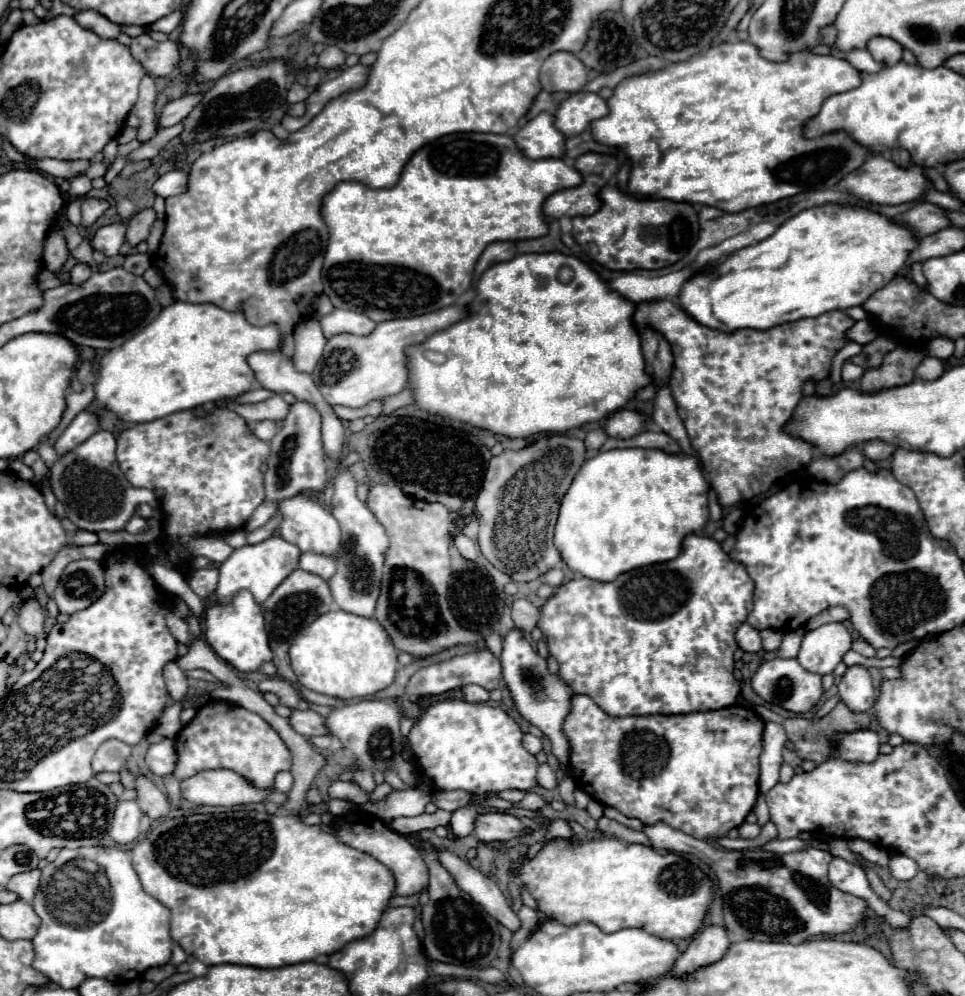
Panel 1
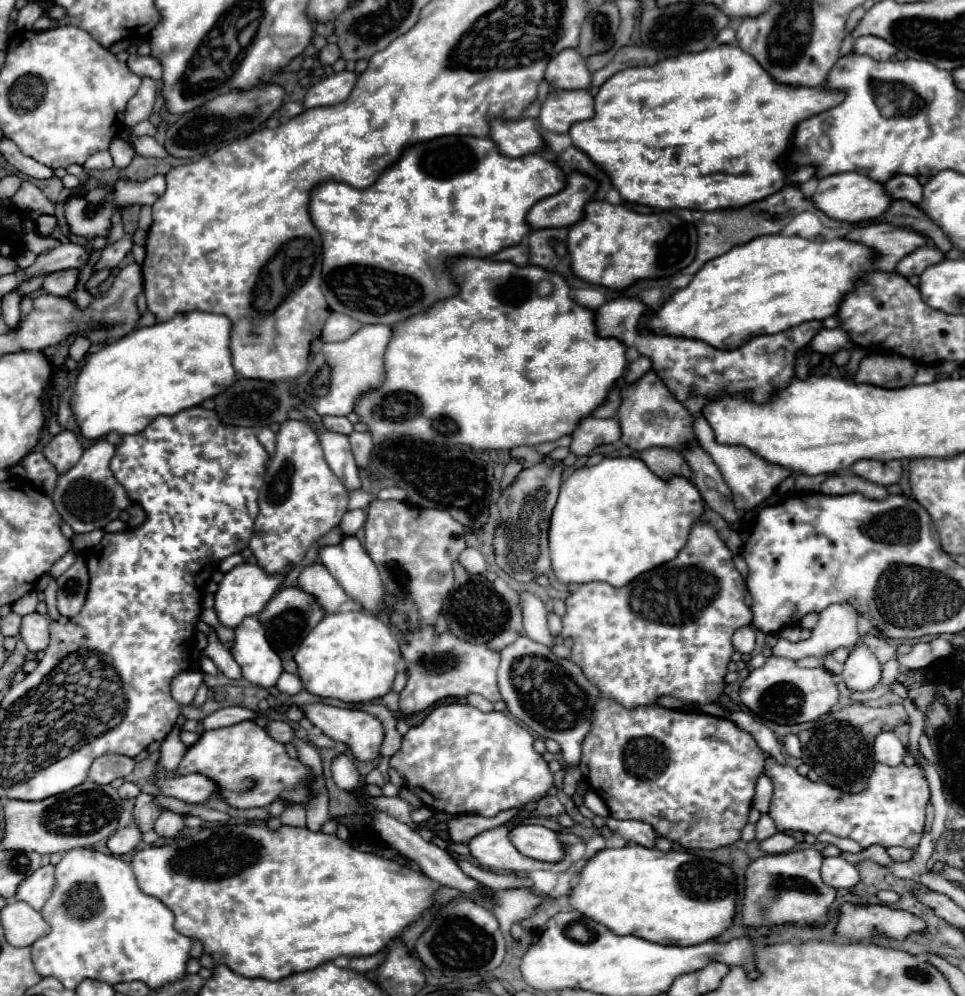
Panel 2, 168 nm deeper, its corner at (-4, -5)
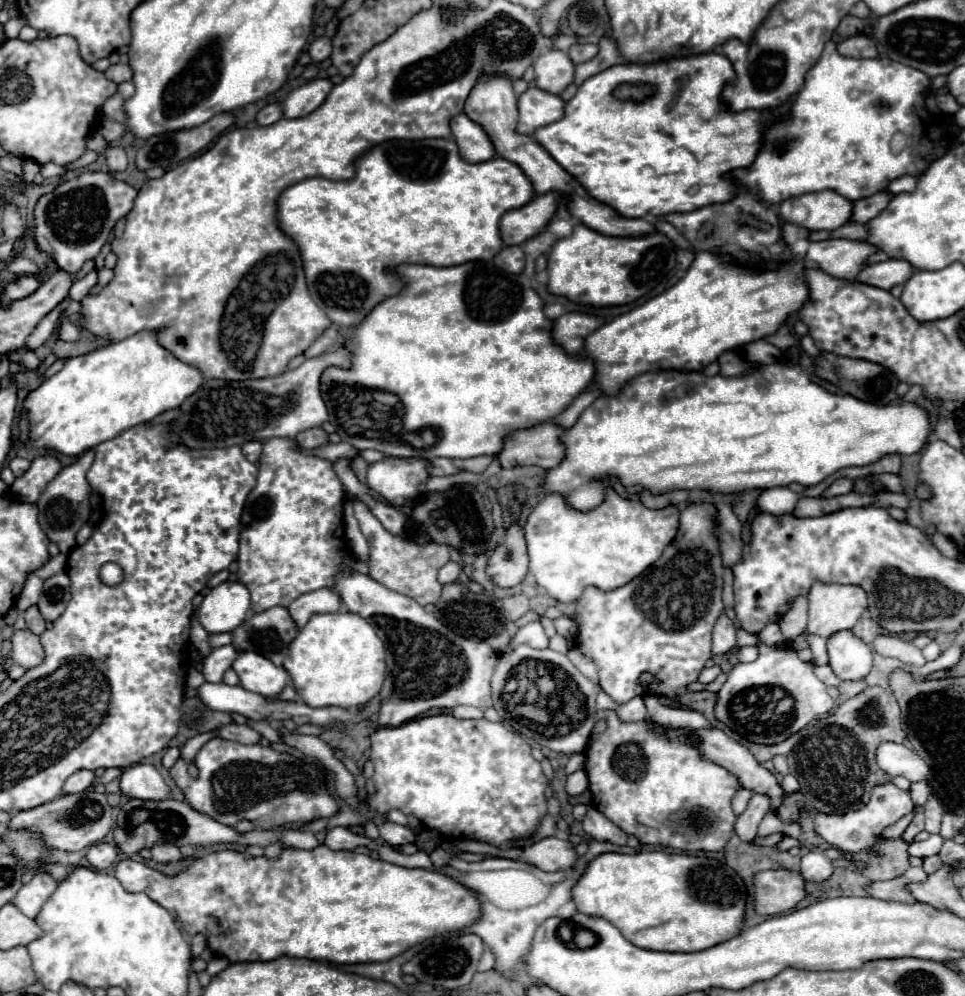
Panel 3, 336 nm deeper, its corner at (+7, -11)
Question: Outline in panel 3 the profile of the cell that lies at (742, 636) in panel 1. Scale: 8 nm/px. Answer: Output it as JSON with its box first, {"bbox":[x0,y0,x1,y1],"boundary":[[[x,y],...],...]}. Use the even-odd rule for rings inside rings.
{"bbox":[711,613,735,655],"boundary":[[[721,613],[715,627],[713,627],[713,645],[711,645],[711,653],[713,655],[723,655],[727,651],[731,651],[735,647],[735,627],[731,623],[731,619]]]}

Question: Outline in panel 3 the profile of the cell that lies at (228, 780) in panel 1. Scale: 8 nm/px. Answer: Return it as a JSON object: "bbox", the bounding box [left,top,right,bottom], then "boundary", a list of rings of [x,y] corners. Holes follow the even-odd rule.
{"bbox":[119,763,169,801],"boundary":[[[137,763],[123,769],[119,777],[121,793],[145,801],[161,801],[169,797],[169,787],[161,779],[159,771],[151,763]]]}

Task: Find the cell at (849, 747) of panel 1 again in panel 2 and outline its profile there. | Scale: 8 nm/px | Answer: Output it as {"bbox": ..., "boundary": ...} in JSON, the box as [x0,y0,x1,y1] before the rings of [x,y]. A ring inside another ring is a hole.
{"bbox":[874,733,908,765],"boundary":[[[880,733],[874,739],[874,757],[878,763],[884,765],[900,765],[904,755],[908,753],[908,747],[900,743],[900,739],[894,733]]]}

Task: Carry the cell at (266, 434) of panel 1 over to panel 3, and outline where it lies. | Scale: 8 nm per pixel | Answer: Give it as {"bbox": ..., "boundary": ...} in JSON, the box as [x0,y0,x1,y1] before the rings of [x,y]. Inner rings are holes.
{"bbox":[241,441,263,463],"boundary":[[[247,441],[245,445],[241,445],[241,451],[245,453],[245,457],[253,463],[259,461],[259,455],[261,455],[261,449],[263,449],[263,443],[261,441]]]}

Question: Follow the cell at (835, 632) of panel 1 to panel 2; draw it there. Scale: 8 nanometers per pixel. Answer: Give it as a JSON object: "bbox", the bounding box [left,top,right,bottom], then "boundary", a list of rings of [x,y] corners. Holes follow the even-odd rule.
{"bbox":[774,605,860,661],"boundary":[[[830,605],[820,613],[820,621],[812,629],[810,639],[798,643],[778,639],[778,643],[774,645],[774,655],[788,659],[802,659],[812,655],[824,661],[826,655],[834,653],[840,647],[852,649],[860,641],[860,635],[856,631],[856,619],[858,613],[852,605]]]}

